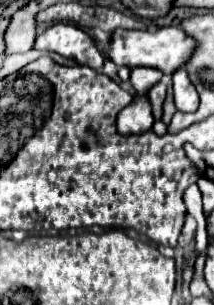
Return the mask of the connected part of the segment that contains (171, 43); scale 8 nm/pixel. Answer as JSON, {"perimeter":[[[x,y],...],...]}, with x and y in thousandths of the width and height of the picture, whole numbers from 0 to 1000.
{"perimeter":[[[757,89],[720,108],[701,102],[617,102],[617,95],[542,95],[514,121],[514,141],[486,180],[551,220],[720,220],[748,226],[766,246],[804,246],[832,220],[869,207],[897,180],[916,134],[879,121],[841,89]]]}

